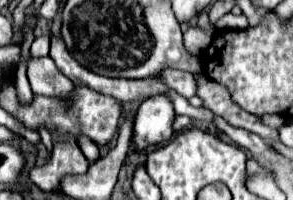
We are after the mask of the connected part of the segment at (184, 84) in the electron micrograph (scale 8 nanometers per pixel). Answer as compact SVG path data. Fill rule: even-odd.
M167 68L161 72L161 80L167 88L175 90L177 94L181 94L183 98L191 98L195 96L195 84L193 84L193 74L183 72L183 70L173 70Z

